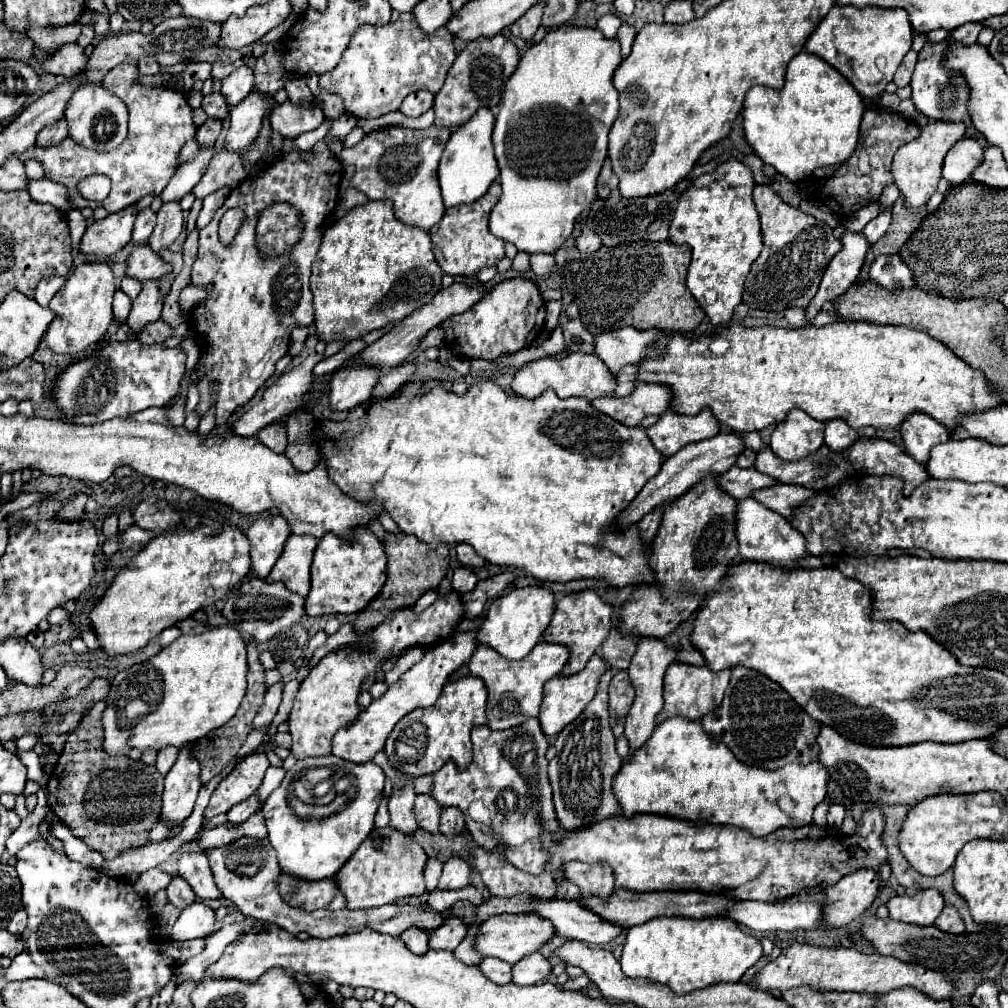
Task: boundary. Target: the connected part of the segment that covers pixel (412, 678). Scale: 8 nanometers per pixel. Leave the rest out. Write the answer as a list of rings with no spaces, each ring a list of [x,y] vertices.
[[[477,628],[471,632],[459,632],[451,640],[435,646],[433,650],[427,650],[425,656],[415,666],[411,666],[395,684],[391,684],[379,700],[373,700],[367,710],[361,710],[357,720],[351,726],[337,730],[337,734],[333,736],[333,754],[337,758],[349,760],[349,762],[365,764],[377,752],[381,752],[391,730],[405,714],[409,714],[415,708],[427,708],[427,706],[435,704],[447,678],[471,658],[471,654],[477,646],[475,632],[477,632]]]

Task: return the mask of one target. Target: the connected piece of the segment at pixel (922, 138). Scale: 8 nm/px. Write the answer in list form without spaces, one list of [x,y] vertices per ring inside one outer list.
[[[931,120],[921,134],[911,140],[909,144],[901,146],[893,158],[893,178],[895,184],[901,190],[901,196],[907,200],[907,206],[911,208],[921,208],[929,202],[931,194],[937,190],[939,178],[941,178],[941,168],[943,168],[943,158],[949,152],[949,148],[959,142],[965,136],[965,124],[963,122],[941,122],[941,120]]]

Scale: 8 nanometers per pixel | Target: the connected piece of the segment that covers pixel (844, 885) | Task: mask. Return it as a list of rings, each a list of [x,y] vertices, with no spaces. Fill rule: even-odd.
[[[857,870],[847,874],[835,886],[825,888],[825,926],[841,928],[863,916],[879,892],[879,876],[873,874],[873,870]]]

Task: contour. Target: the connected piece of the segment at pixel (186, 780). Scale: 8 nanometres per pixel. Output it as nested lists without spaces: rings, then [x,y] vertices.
[[[181,748],[175,766],[165,776],[161,822],[167,822],[171,828],[175,828],[191,814],[197,792],[201,788],[199,772],[201,770],[197,762],[189,758],[189,748]]]

